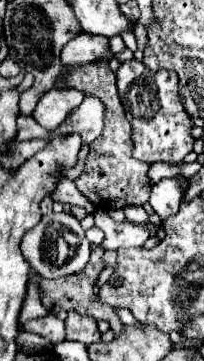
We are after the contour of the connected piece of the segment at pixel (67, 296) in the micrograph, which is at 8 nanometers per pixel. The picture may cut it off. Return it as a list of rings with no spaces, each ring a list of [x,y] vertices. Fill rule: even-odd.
[[[92,244],[90,248],[92,248],[92,256],[90,256],[90,262],[86,264],[86,270],[82,270],[78,274],[72,274],[72,276],[66,276],[66,278],[42,280],[42,304],[46,306],[48,312],[58,312],[58,310],[66,310],[68,312],[68,310],[74,310],[74,312],[78,312],[82,316],[92,316],[96,320],[108,320],[112,330],[118,334],[122,330],[122,322],[120,322],[118,314],[112,310],[112,306],[98,302],[94,298],[94,292],[92,292],[94,282],[96,282],[98,274],[104,268],[104,264],[102,264],[104,262],[104,250],[102,250],[102,246],[96,246],[96,244]]]

